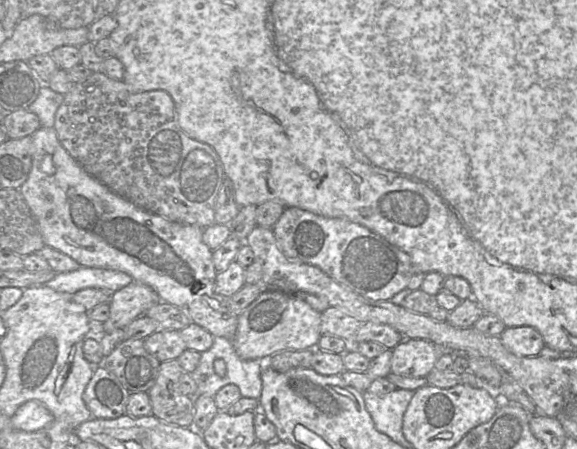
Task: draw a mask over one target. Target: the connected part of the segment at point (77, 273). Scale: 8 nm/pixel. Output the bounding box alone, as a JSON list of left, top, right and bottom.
[45,266,133,295]

